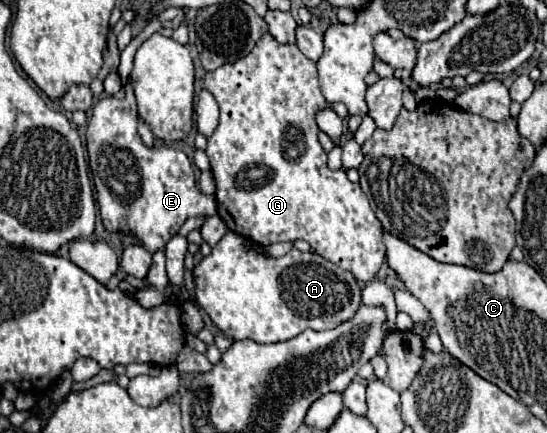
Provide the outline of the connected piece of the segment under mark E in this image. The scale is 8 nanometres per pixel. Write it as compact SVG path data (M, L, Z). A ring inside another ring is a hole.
M129 82L125 96L109 96L99 100L93 106L91 118L87 122L87 150L89 150L89 164L91 174L97 190L97 204L103 218L103 224L107 230L131 230L135 232L143 246L153 250L163 250L165 244L179 232L179 228L185 224L189 216L213 216L217 214L217 202L215 196L203 194L197 190L195 184L195 172L191 168L189 158L171 146L163 148L147 148L141 142L141 136L137 134L137 102L133 94L133 84Z

